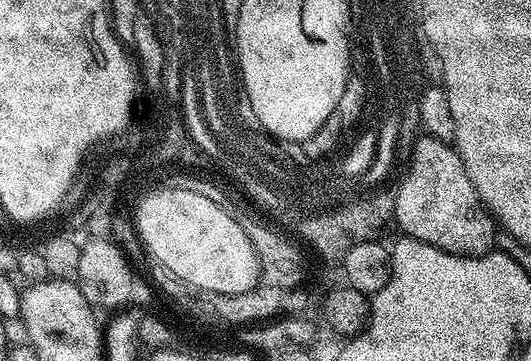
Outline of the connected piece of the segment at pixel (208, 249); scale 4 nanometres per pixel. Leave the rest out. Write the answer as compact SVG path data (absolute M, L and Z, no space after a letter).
M155 194L154 200L145 200L140 205L140 212L134 216L136 230L144 241L144 246L149 250L152 258L164 258L167 266L172 266L174 279L184 274L192 282L200 282L203 290L210 292L237 294L253 290L260 280L260 265L258 256L238 223L213 201L201 197L196 199L196 194Z

